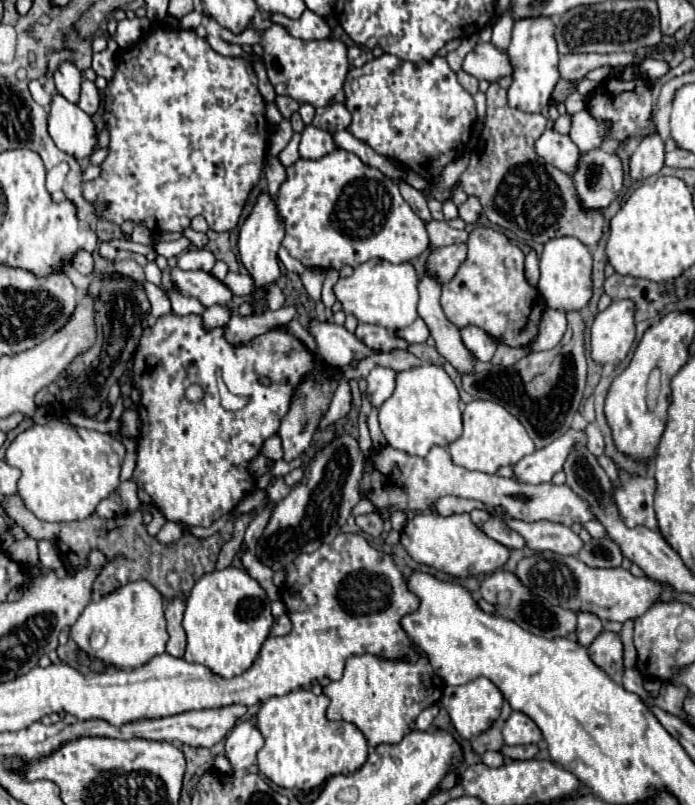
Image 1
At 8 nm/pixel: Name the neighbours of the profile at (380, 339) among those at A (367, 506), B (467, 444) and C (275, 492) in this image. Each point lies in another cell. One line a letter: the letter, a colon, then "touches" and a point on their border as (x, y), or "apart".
A: apart
B: apart
C: apart

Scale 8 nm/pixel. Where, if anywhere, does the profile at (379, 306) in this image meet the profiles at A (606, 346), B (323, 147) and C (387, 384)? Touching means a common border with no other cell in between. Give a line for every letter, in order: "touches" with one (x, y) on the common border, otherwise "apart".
A: apart
B: apart
C: apart

